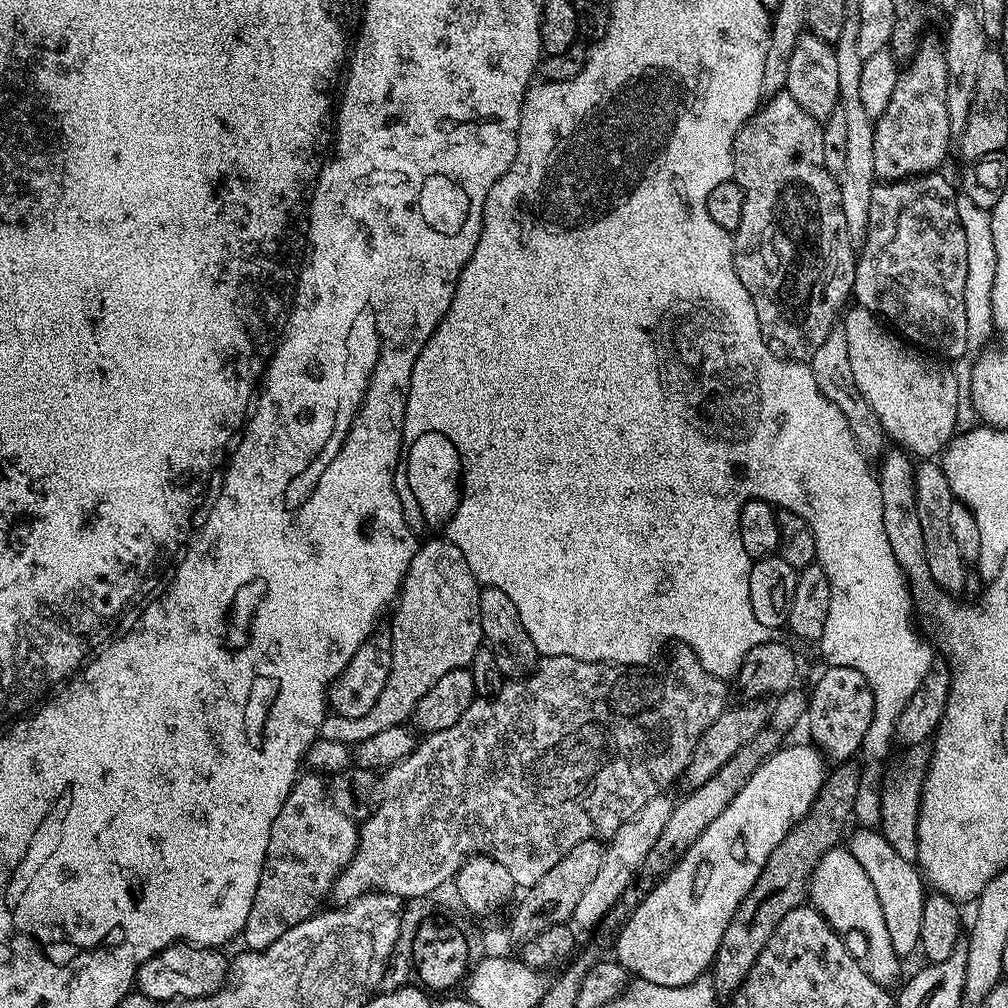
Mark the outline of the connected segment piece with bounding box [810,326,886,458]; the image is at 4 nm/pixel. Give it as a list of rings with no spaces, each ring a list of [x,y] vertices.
[[[834,327],[830,330],[830,334],[826,334],[826,342],[822,342],[818,350],[814,350],[810,367],[818,390],[827,400],[834,402],[838,410],[842,410],[842,418],[846,418],[846,426],[850,426],[850,434],[854,434],[854,442],[860,447],[862,454],[869,458],[879,457],[886,448],[884,427],[882,422],[878,422],[878,414],[874,414],[870,402],[862,398],[858,382],[854,382],[854,373],[850,371],[850,350],[846,346],[843,327]]]

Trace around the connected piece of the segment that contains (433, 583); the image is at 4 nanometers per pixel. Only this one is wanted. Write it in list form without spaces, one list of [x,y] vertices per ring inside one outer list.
[[[433,538],[423,541],[417,547],[414,558],[410,558],[408,572],[404,575],[404,587],[394,604],[392,616],[392,662],[390,674],[382,694],[378,694],[378,702],[370,706],[362,718],[346,718],[335,714],[325,715],[320,727],[319,739],[330,742],[342,742],[349,746],[361,744],[366,738],[379,734],[390,726],[405,723],[412,711],[418,706],[422,694],[438,682],[438,678],[446,678],[450,670],[467,668],[471,665],[474,654],[481,648],[484,635],[480,621],[480,589],[470,566],[466,566],[466,558],[462,558],[462,550],[454,546],[446,538]]]

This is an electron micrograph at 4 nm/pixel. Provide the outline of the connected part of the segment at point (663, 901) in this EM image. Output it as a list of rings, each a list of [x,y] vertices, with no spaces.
[[[808,742],[791,744],[780,747],[770,758],[762,761],[742,790],[734,794],[730,806],[726,806],[726,810],[722,810],[722,814],[702,830],[699,838],[669,871],[649,887],[652,889],[624,921],[616,937],[614,956],[633,977],[646,984],[673,988],[693,984],[711,969],[730,918],[734,918],[738,906],[746,894],[750,894],[754,882],[758,882],[758,874],[762,874],[762,866],[766,866],[770,854],[774,854],[774,846],[778,846],[778,842],[782,842],[788,831],[808,813],[816,795],[824,789],[826,760],[820,749]]]

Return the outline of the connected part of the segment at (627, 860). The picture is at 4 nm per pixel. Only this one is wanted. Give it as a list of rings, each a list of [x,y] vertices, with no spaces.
[[[668,794],[650,798],[650,802],[646,802],[646,806],[638,810],[638,814],[634,814],[634,818],[618,826],[616,833],[607,841],[598,874],[590,882],[590,887],[582,893],[578,906],[574,906],[571,923],[577,929],[595,929],[603,916],[620,901],[625,890],[633,887],[634,881],[640,875],[640,868],[646,862],[646,854],[650,854],[654,842],[658,842],[663,828],[666,827],[666,821],[672,813],[673,803],[673,797],[668,797]]]

